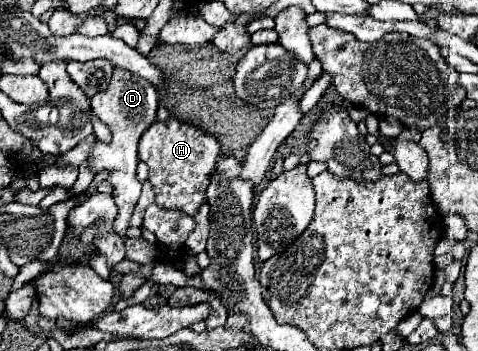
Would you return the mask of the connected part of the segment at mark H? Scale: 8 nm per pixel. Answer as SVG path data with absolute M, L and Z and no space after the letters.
M177 117L155 121L139 141L139 157L149 165L149 181L157 193L155 201L159 201L159 207L185 211L187 215L195 215L205 203L207 177L211 175L211 167L215 167L215 159L219 159L219 155L221 147L215 137L193 125L179 123Z

